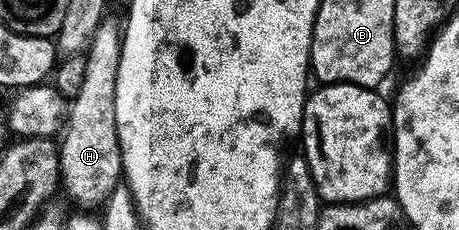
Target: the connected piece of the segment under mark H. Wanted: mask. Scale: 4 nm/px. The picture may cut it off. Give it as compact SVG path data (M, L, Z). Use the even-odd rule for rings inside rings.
M101 22L89 46L86 76L83 77L78 95L68 104L64 131L59 139L63 191L81 209L100 208L108 202L113 190L123 179L119 133L115 125L115 81L119 73L123 31L118 24L116 27L109 22Z

